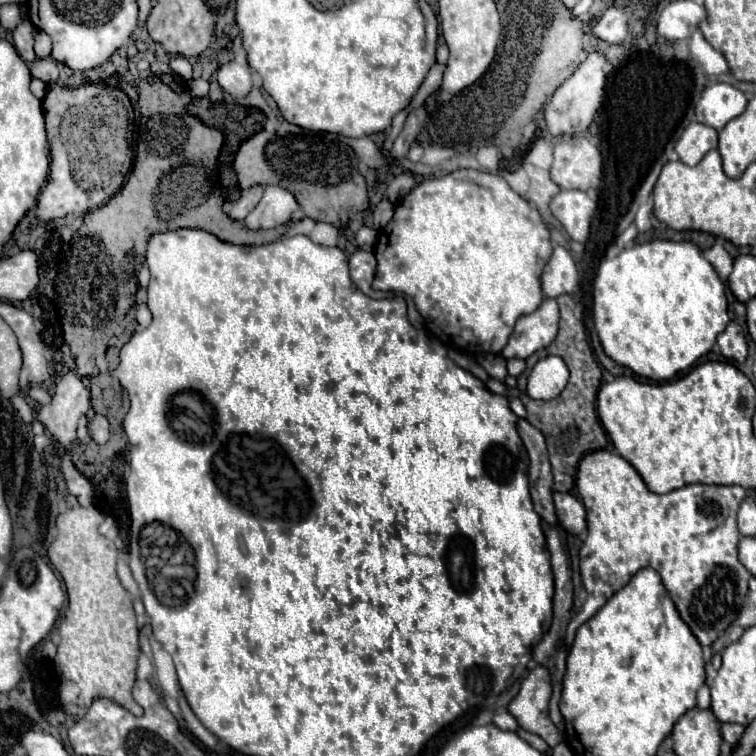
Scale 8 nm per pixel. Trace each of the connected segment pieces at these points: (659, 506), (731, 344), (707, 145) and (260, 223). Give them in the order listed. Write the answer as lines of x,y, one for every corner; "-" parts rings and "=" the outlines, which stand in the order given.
608,449
590,452
580,460
576,486
586,508
587,534
580,548
580,572
588,598
584,606
581,605
574,616
572,614
564,639
565,647
569,649
578,628
590,616
594,616
598,608
602,608
602,604
632,578
632,574
646,566
652,566
656,572
660,572
682,620
690,626
702,646
712,644
718,638
718,632
728,628
738,618
742,600
748,592
748,580
752,576
738,560
740,534
734,522
734,510
738,510
740,500
746,496
742,486
690,484
668,494
654,494
646,490
642,476
630,462
=
732,320
726,326
726,330
718,336
718,348
726,360
732,360
732,362
746,360
746,338
744,338
744,330
738,322
=
694,122
682,132
676,144
676,152
684,164
696,166
704,158
704,154
716,146
718,146
718,132
706,124
=
266,186
258,206
244,218
244,226
248,230
276,228
286,224
298,210
300,206
288,190
280,186

